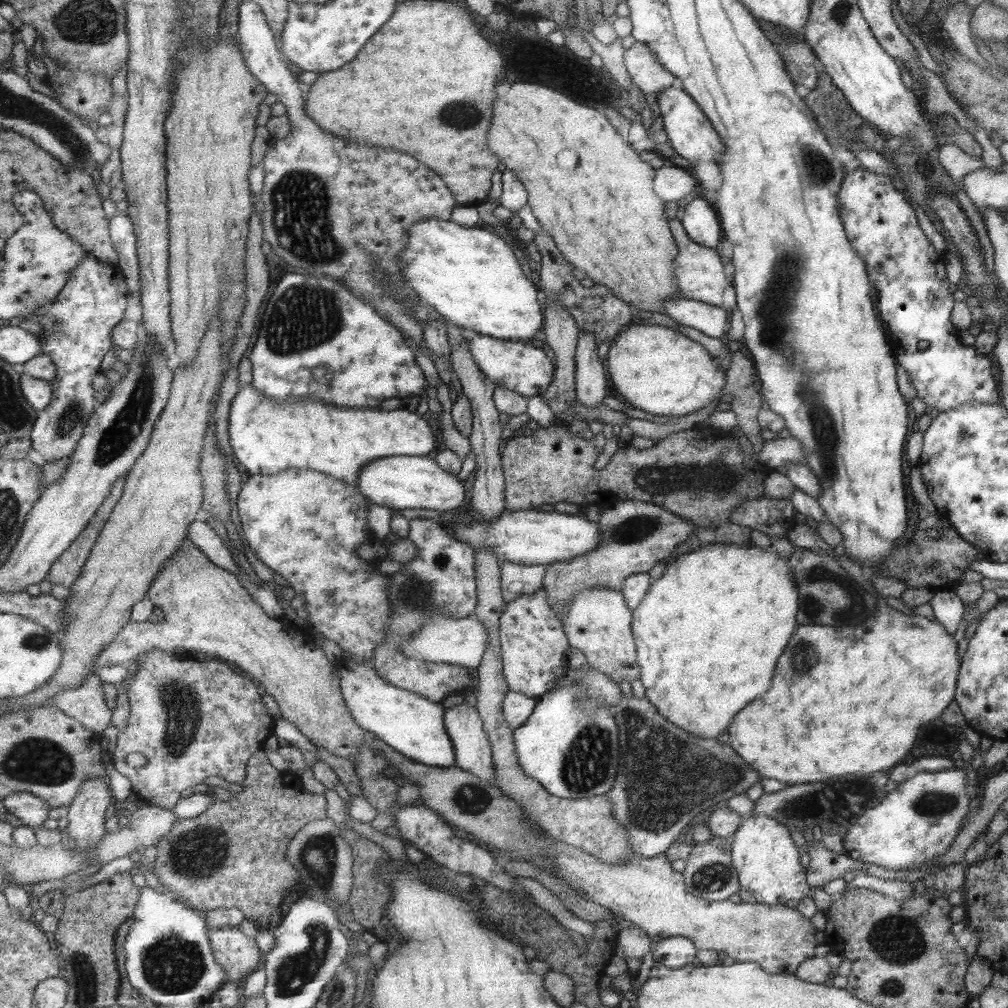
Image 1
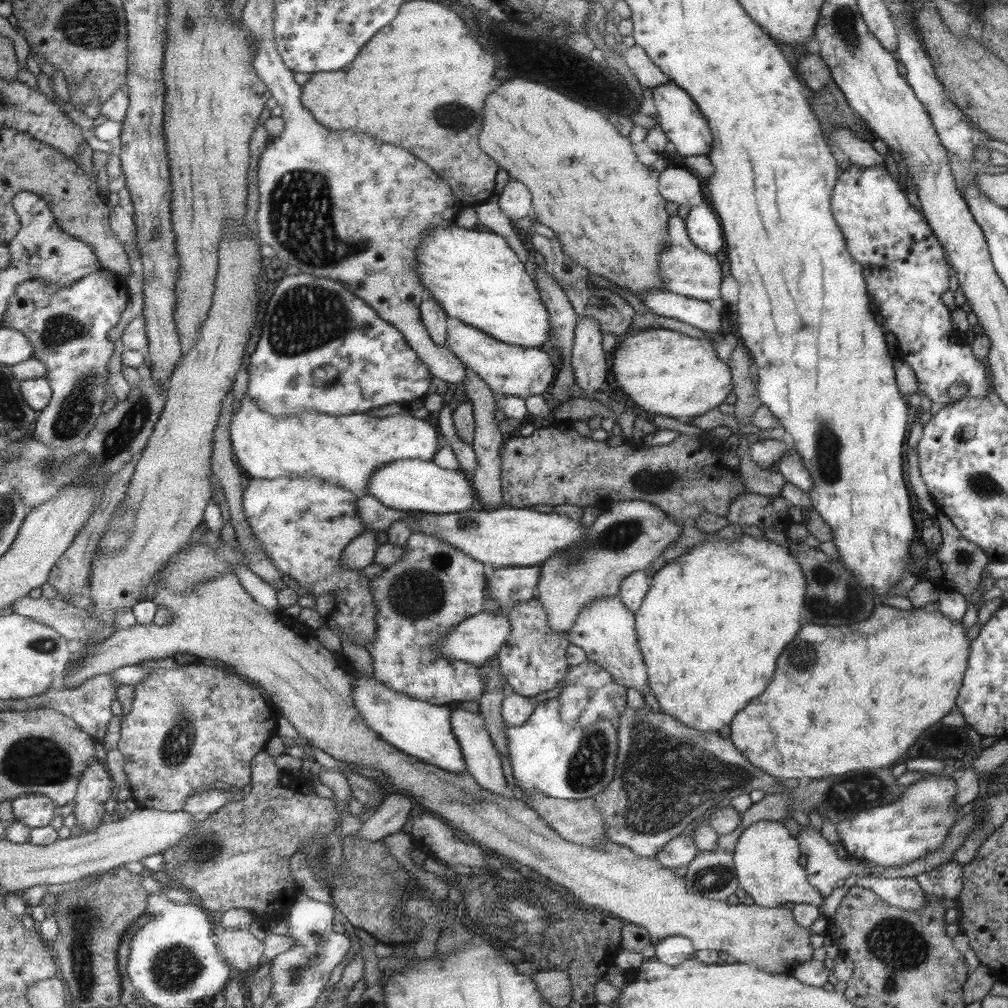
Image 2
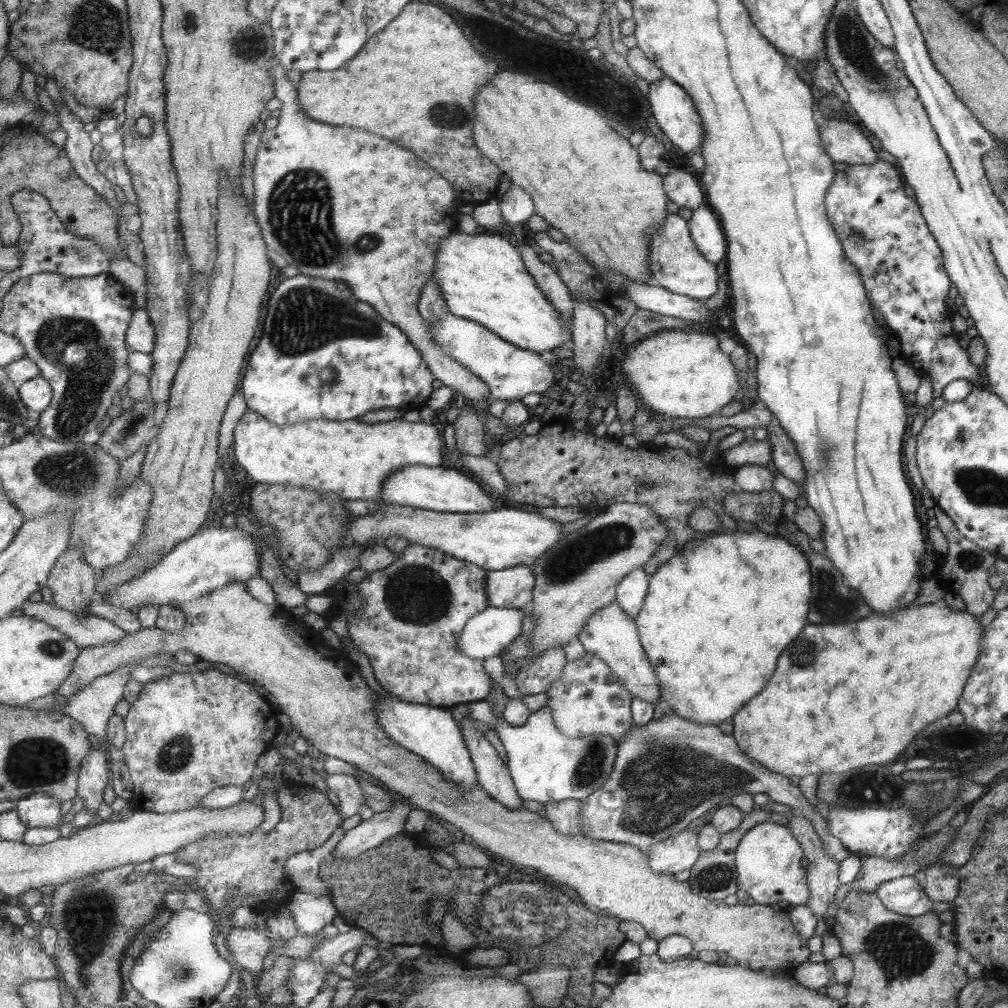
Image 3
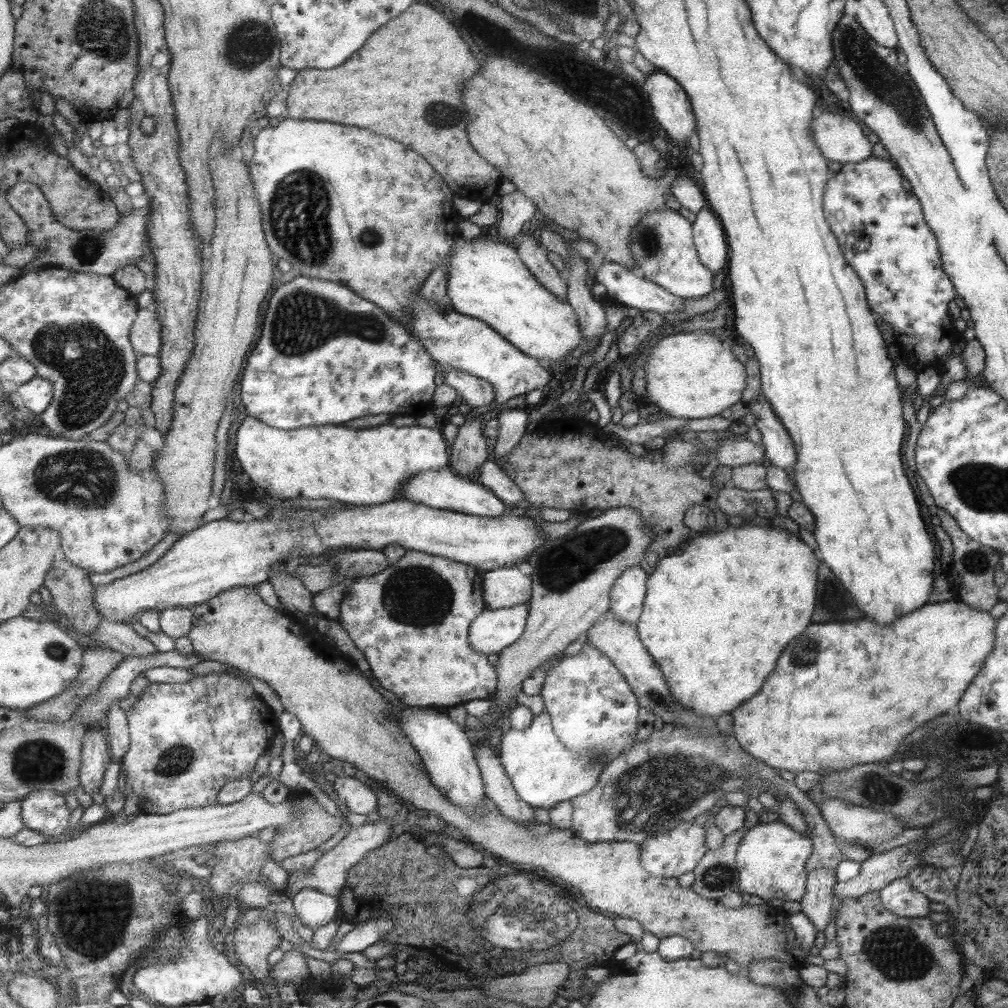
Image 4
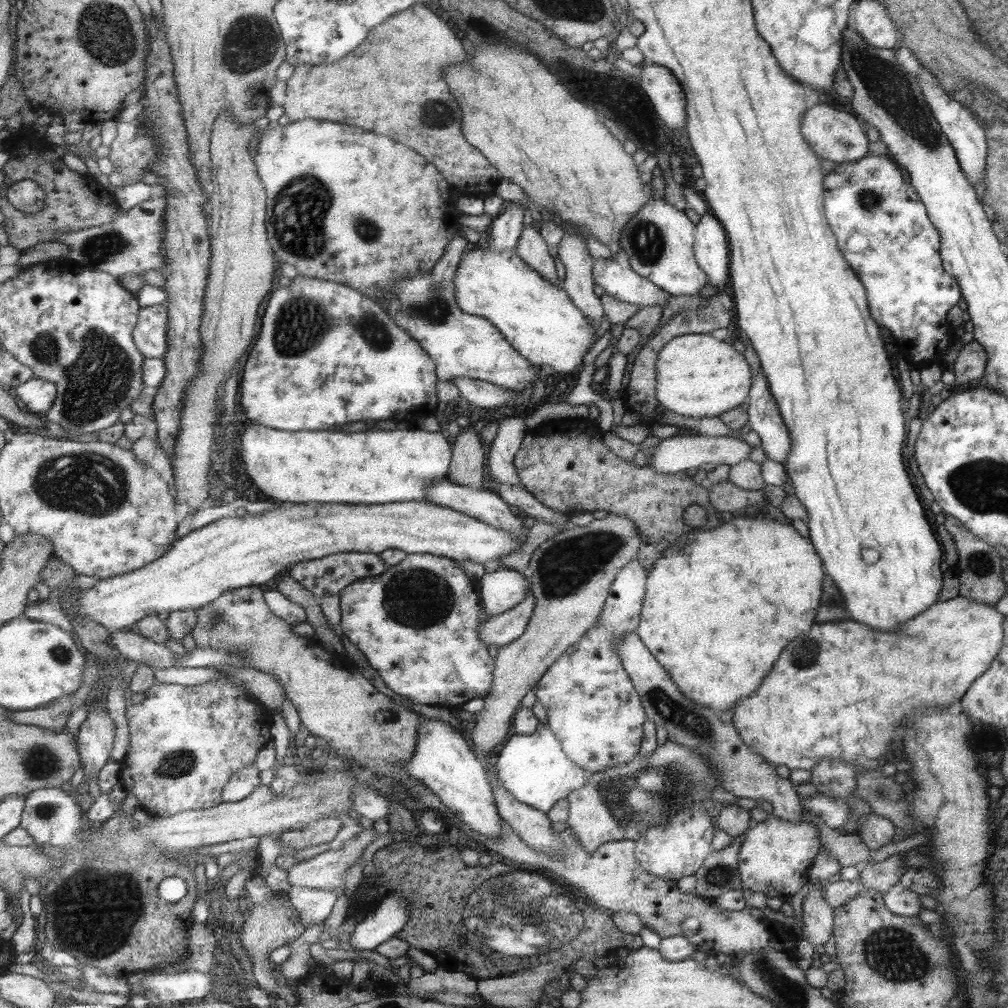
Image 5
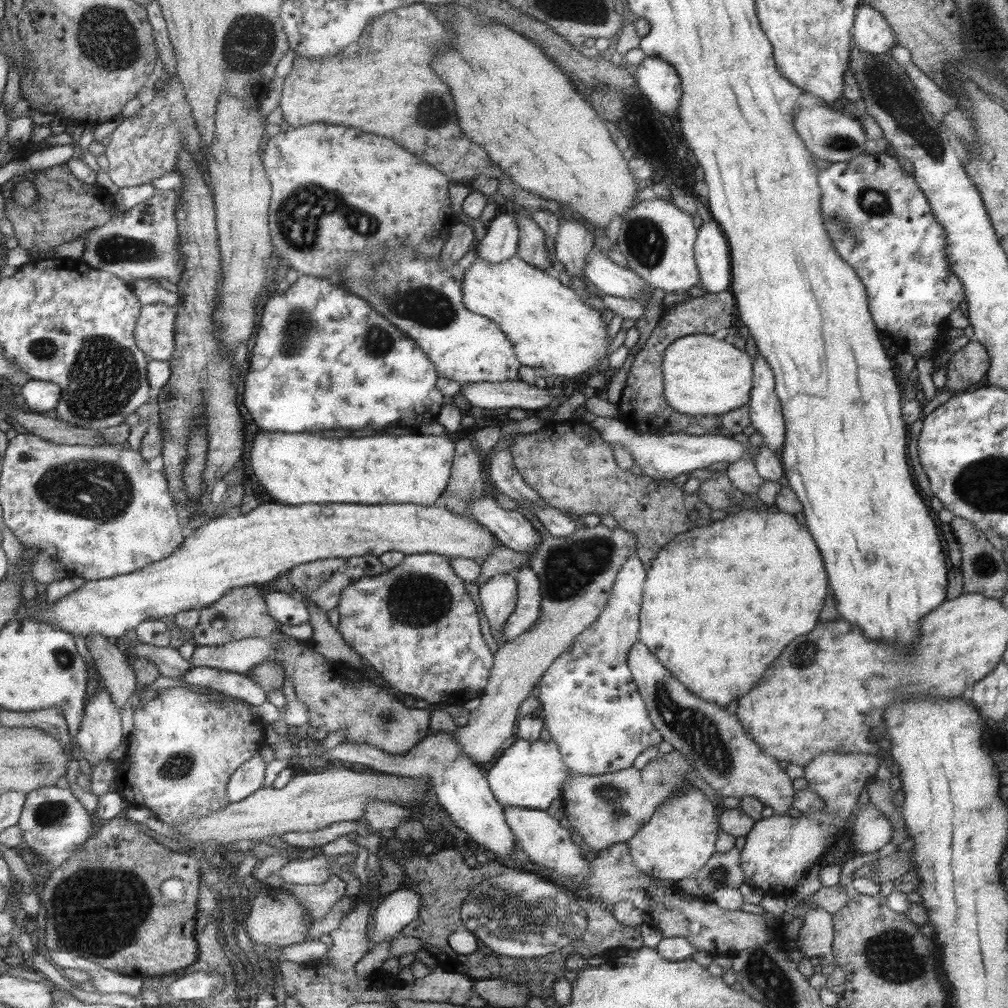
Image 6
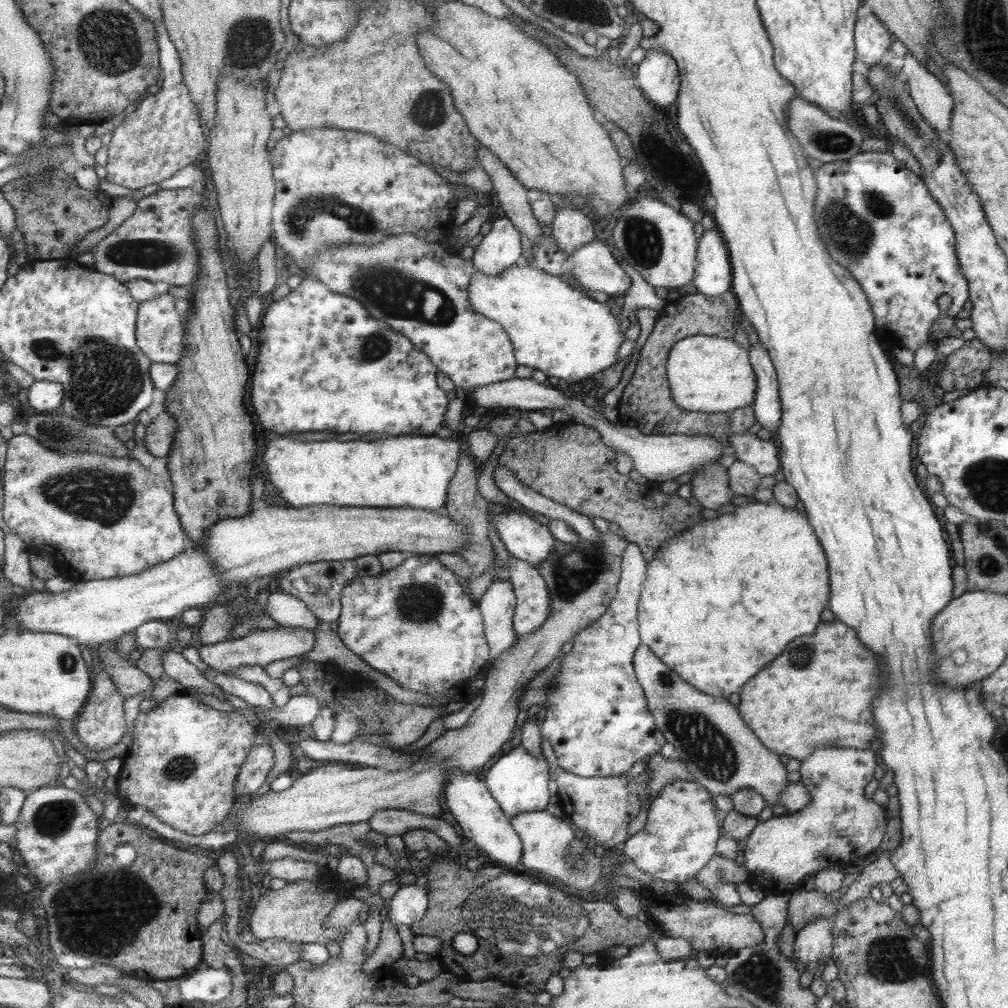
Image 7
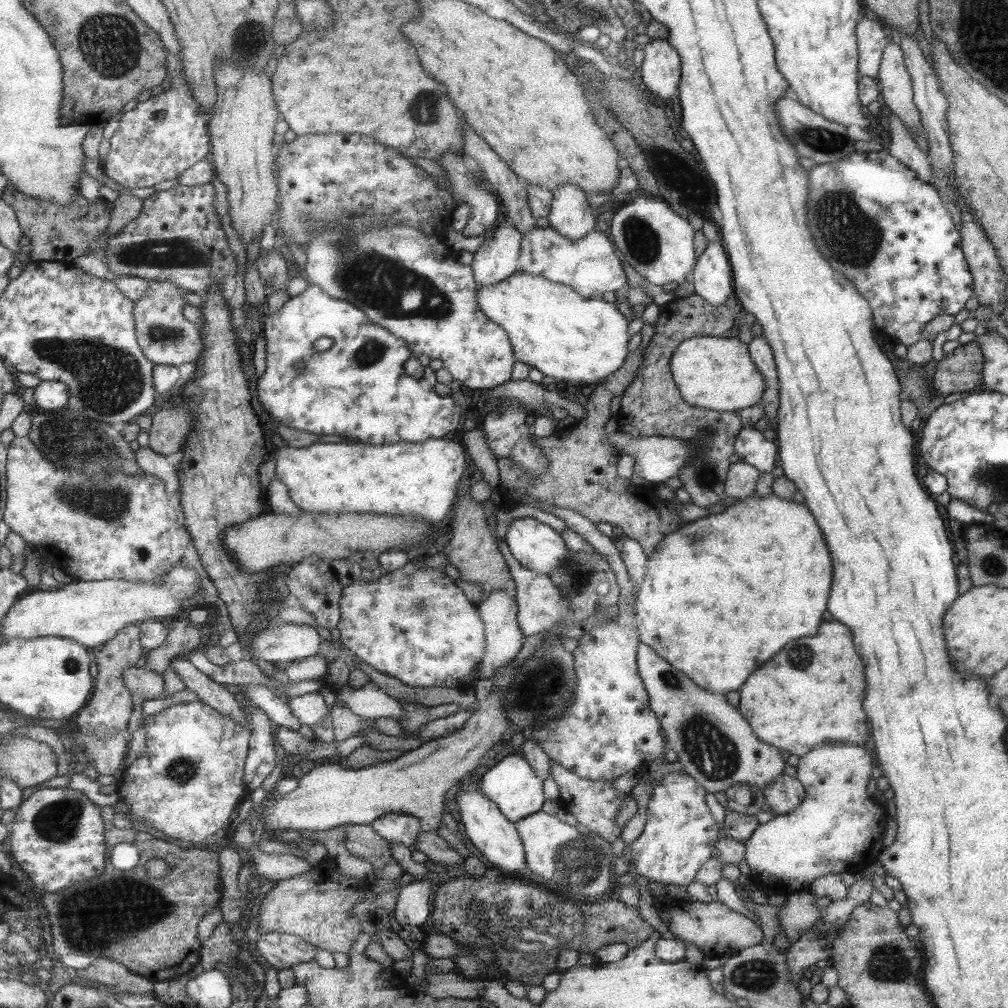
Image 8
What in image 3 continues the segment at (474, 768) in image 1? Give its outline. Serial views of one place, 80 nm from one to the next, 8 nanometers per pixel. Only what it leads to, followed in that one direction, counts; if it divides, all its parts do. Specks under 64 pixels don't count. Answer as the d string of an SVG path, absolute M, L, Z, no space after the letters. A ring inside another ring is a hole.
M467 715L460 725L478 771L478 784L487 791L491 799L509 810L523 809L522 800L516 793L508 768L503 765L493 746L487 742L485 734L477 730L475 719Z

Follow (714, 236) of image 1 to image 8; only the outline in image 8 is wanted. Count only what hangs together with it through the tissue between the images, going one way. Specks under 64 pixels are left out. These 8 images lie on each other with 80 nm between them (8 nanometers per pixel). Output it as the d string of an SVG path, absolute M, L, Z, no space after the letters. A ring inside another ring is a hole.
M721 236L709 240L705 250L695 262L695 270L691 273L694 293L704 298L710 305L717 306L724 303L734 289L731 282L729 256L721 246Z

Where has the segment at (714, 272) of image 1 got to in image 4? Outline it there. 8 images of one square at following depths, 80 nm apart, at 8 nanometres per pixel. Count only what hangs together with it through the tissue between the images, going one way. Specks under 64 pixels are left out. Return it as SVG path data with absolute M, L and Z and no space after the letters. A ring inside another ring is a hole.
M671 209L655 210L655 214L647 214L643 222L635 224L631 229L631 258L635 262L636 271L649 282L663 287L671 294L683 298L699 298L713 290L713 274L699 262L694 242L691 242L691 224Z

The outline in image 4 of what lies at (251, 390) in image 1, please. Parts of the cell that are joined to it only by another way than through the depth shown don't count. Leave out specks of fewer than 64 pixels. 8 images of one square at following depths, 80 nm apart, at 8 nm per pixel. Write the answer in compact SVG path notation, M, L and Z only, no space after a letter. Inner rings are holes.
M248 415L236 428L234 452L253 484L257 484L275 498L330 498L349 505L371 506L401 499L402 486L418 472L447 469L447 464L450 464L447 448L449 444L442 432L435 427L428 428L417 424L397 427L389 422L364 429L344 425L311 425L281 430L279 427L267 426L260 418Z

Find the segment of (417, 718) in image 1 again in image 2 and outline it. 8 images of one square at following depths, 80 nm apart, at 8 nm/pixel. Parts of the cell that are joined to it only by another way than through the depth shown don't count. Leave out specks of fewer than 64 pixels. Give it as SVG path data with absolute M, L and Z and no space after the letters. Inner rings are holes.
M360 673L357 675L357 680L353 682L353 697L355 697L355 707L367 727L379 734L381 739L443 770L455 774L468 772L462 746L459 745L459 740L453 731L452 706L415 700L407 694L383 686L374 677L367 679Z

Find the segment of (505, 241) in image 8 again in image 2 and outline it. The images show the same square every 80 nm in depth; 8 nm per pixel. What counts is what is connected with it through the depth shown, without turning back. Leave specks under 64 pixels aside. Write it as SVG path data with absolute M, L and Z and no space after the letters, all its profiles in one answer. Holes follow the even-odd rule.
M513 177L507 178L507 183L498 196L498 206L510 221L532 213L529 191Z

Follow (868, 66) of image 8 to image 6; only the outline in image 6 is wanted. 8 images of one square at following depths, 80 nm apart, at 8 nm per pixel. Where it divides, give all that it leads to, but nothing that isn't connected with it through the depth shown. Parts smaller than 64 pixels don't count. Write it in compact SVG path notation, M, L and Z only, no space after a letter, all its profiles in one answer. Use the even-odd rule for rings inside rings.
M859 5L851 27L851 44L859 51L871 54L887 53L897 44L897 38L888 22L871 5Z

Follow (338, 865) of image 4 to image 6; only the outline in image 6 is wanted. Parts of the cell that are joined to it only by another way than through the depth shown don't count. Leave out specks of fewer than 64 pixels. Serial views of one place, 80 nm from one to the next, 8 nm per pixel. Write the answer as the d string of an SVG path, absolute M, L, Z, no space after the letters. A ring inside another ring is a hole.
M319 852L310 859L289 861L277 873L287 883L319 886L337 872L329 868L329 857Z

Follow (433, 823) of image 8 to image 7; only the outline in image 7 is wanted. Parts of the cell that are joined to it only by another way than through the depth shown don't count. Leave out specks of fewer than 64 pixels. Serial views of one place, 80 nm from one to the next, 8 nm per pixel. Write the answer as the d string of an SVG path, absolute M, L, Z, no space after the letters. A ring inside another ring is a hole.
M611 532L601 533L602 536L598 541L591 542L590 540L582 539L578 537L576 543L565 544L564 542L559 542L555 540L554 542L554 550L547 556L546 560L541 562L539 566L535 566L541 573L543 582L547 587L547 591L549 591L550 597L550 614L547 616L545 622L541 626L538 626L537 629L534 630L533 633L526 634L522 639L518 638L514 640L514 643L506 650L501 651L501 654L498 654L493 661L490 661L489 670L487 671L487 679L486 679L486 688L483 692L483 702L477 710L471 715L469 722L466 724L464 728L459 728L457 730L448 730L442 736L437 738L437 740L431 742L426 747L426 750L422 752L422 756L418 758L417 763L414 762L413 766L410 768L406 768L405 770L401 771L386 771L382 768L373 768L373 767L366 767L362 769L349 769L343 766L342 763L335 764L314 764L312 770L310 770L307 774L301 775L298 779L294 780L294 785L291 786L290 789L275 792L272 790L267 791L262 795L254 795L252 796L252 801L247 804L243 810L239 810L238 812L229 813L224 820L224 825L229 826L236 826L236 830L238 833L243 834L243 836L258 836L258 838L267 838L267 836L275 839L276 836L281 836L281 834L285 836L289 836L290 834L296 834L299 832L319 832L324 831L330 828L333 828L337 825L346 825L346 824L355 824L355 823L362 823L362 822L369 822L371 817L374 816L375 813L378 813L379 810L411 810L411 812L417 812L419 814L426 814L432 817L439 817L439 813L441 813L441 803L439 799L443 799L445 794L446 782L448 778L452 775L452 772L455 769L459 769L460 771L469 773L471 770L475 770L475 768L481 768L481 766L485 766L487 764L487 760L499 750L499 746L503 744L503 742L507 742L509 740L509 736L511 736L511 732L513 732L513 726L515 726L515 718L517 718L517 700L519 700L519 695L522 693L522 688L531 681L534 677L539 675L539 672L543 671L546 667L549 667L551 663L554 661L556 657L559 656L561 653L561 646L563 644L567 644L571 638L573 638L580 630L586 629L594 620L597 620L601 614L605 612L607 605L610 604L610 600L614 597L614 594L617 592L617 584L621 574L621 564L622 564L622 554L623 551L626 550L629 543L627 539L624 539L620 534L614 534Z

